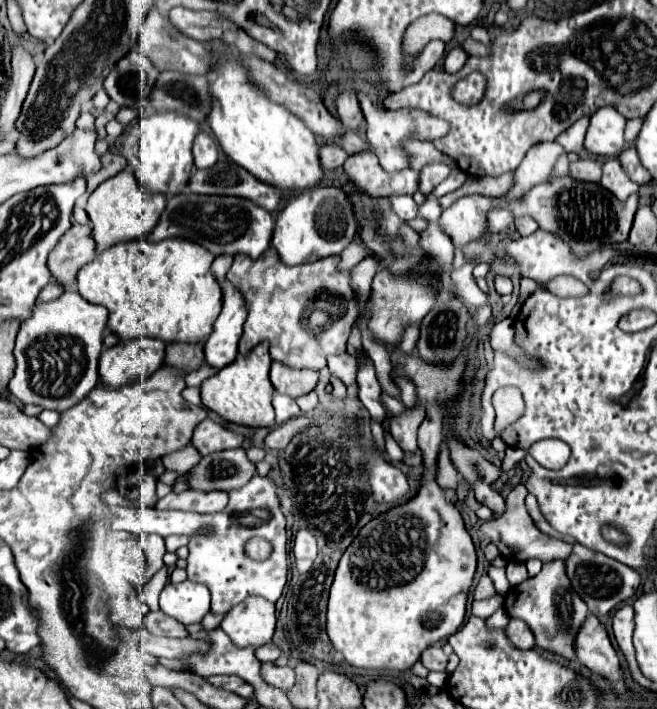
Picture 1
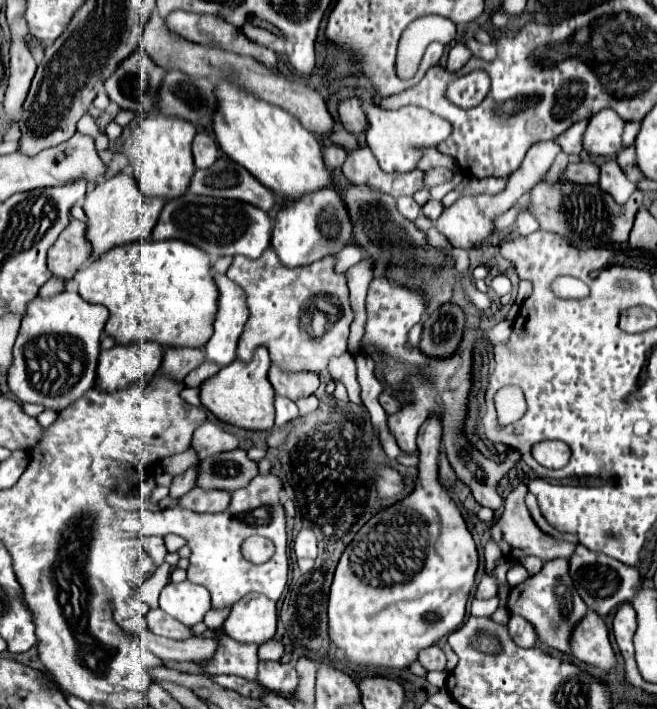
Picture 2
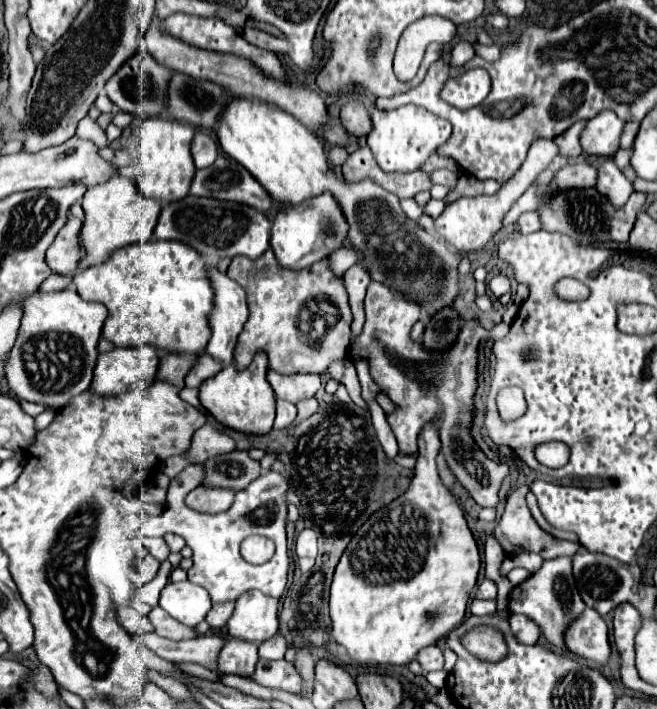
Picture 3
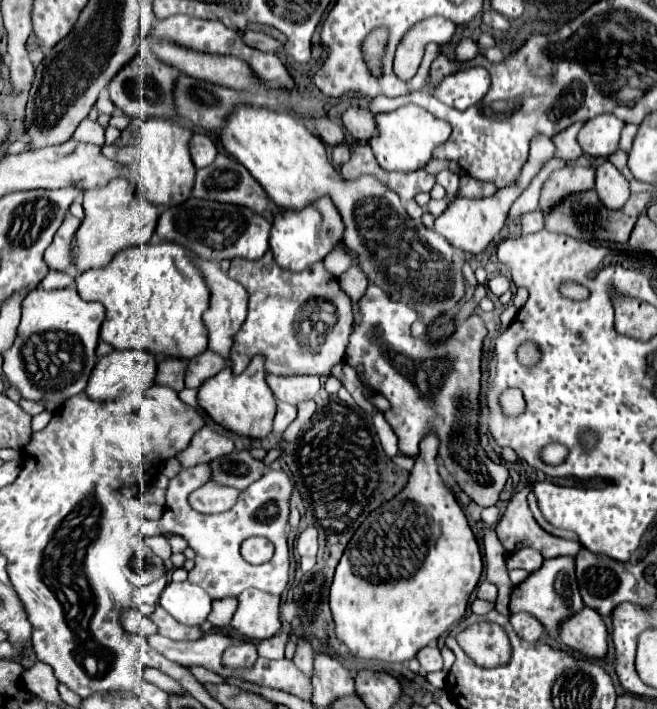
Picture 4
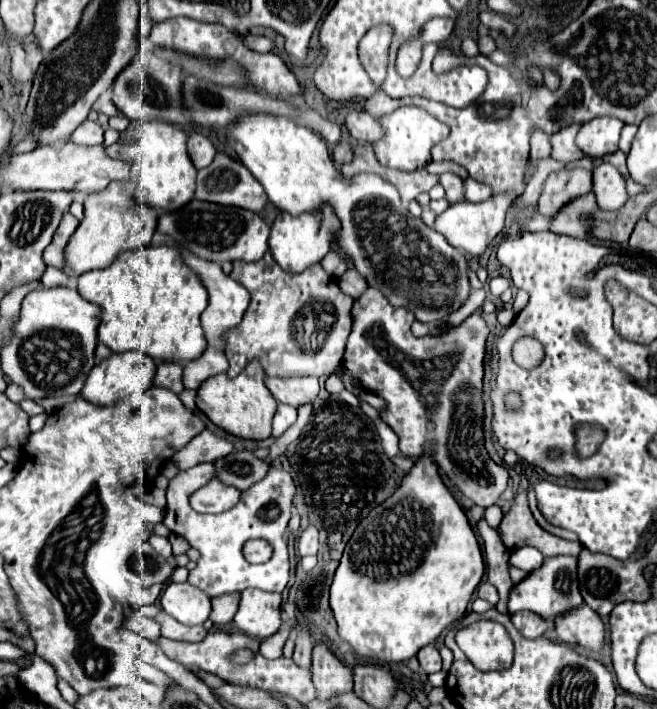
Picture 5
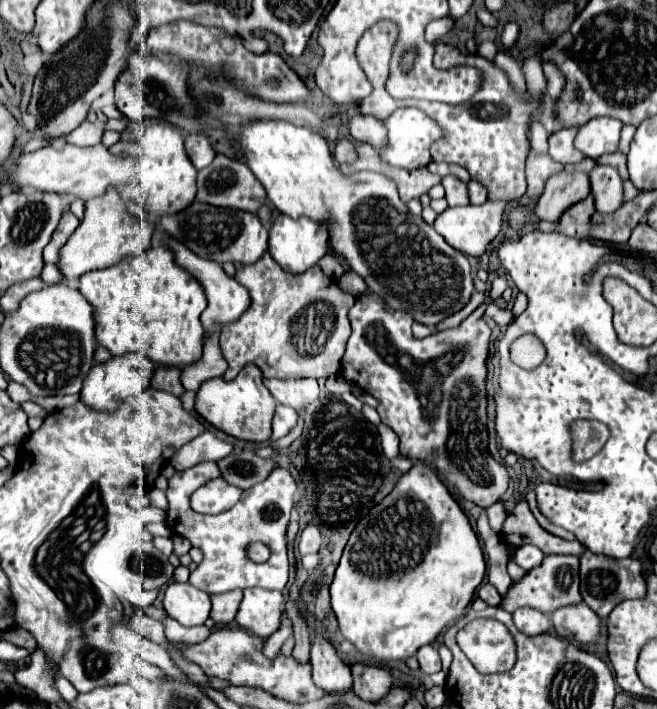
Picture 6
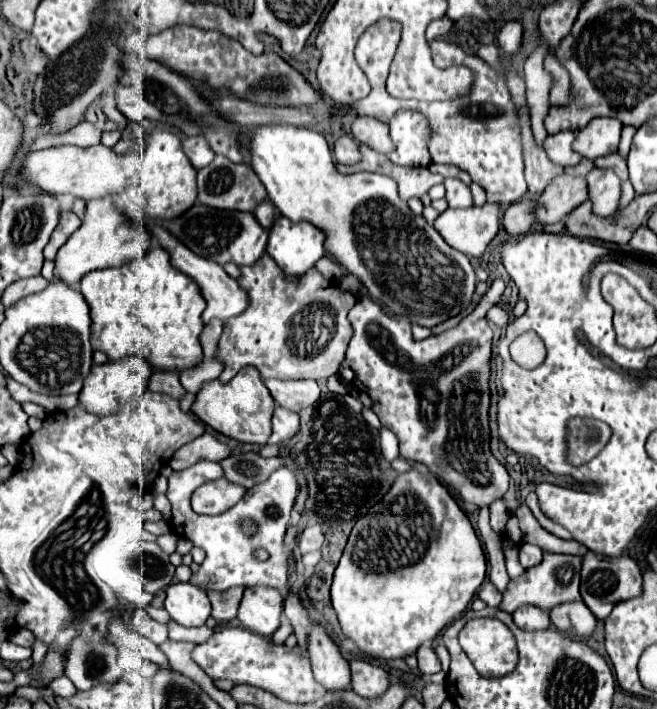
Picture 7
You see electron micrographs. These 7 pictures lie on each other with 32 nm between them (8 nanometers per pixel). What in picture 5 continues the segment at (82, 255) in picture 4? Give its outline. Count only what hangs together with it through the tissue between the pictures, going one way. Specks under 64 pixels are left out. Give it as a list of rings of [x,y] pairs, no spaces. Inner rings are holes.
[[[110,184],[104,192],[86,196],[84,220],[72,234],[68,248],[64,248],[64,262],[66,262],[64,272],[68,276],[78,278],[88,270],[108,268],[120,256],[120,252],[146,248],[156,230],[156,218],[158,214],[152,208],[148,208],[146,204],[136,204],[130,196],[126,196],[122,184]]]

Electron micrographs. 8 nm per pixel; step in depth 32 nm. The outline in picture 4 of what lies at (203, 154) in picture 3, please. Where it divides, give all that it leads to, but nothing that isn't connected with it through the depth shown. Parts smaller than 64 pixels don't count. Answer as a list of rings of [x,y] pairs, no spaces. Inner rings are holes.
[[[200,132],[192,134],[188,146],[190,146],[190,156],[192,156],[192,162],[196,168],[210,166],[216,158],[216,152],[218,152],[214,142],[206,134],[200,134]]]

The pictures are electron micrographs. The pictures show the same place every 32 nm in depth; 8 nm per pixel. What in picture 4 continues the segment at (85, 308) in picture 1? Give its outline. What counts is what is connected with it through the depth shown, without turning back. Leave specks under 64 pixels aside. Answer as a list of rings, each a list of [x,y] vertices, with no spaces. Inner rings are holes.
[[[74,288],[28,292],[22,302],[22,320],[16,330],[14,344],[4,350],[4,374],[24,398],[34,402],[64,402],[82,392],[96,364],[96,344],[104,306],[86,302]]]

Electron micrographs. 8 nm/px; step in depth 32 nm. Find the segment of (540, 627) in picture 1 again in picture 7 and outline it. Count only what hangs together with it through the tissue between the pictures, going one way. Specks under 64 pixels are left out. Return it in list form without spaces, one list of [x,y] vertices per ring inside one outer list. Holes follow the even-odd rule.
[[[546,552],[538,566],[524,570],[524,574],[520,574],[518,578],[512,578],[508,582],[500,608],[504,612],[514,612],[520,606],[532,604],[532,606],[540,606],[544,610],[550,610],[560,602],[578,600],[580,598],[580,568],[582,568],[582,556]]]

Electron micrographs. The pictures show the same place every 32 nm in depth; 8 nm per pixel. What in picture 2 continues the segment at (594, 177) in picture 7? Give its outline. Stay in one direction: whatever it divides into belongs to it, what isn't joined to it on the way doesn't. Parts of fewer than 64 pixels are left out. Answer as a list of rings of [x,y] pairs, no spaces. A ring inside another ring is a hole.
[[[606,160],[600,166],[600,190],[608,192],[616,204],[624,204],[632,192],[636,192],[636,184],[630,182],[624,172],[620,172],[620,166],[614,160]]]

